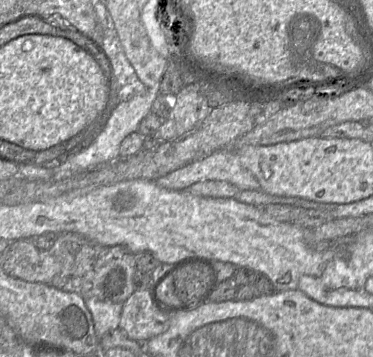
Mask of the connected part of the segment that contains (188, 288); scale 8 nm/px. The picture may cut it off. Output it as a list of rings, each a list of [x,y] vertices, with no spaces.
[[[191,261],[176,264],[174,269],[159,281],[152,293],[173,310],[199,305],[217,285],[211,262]]]

